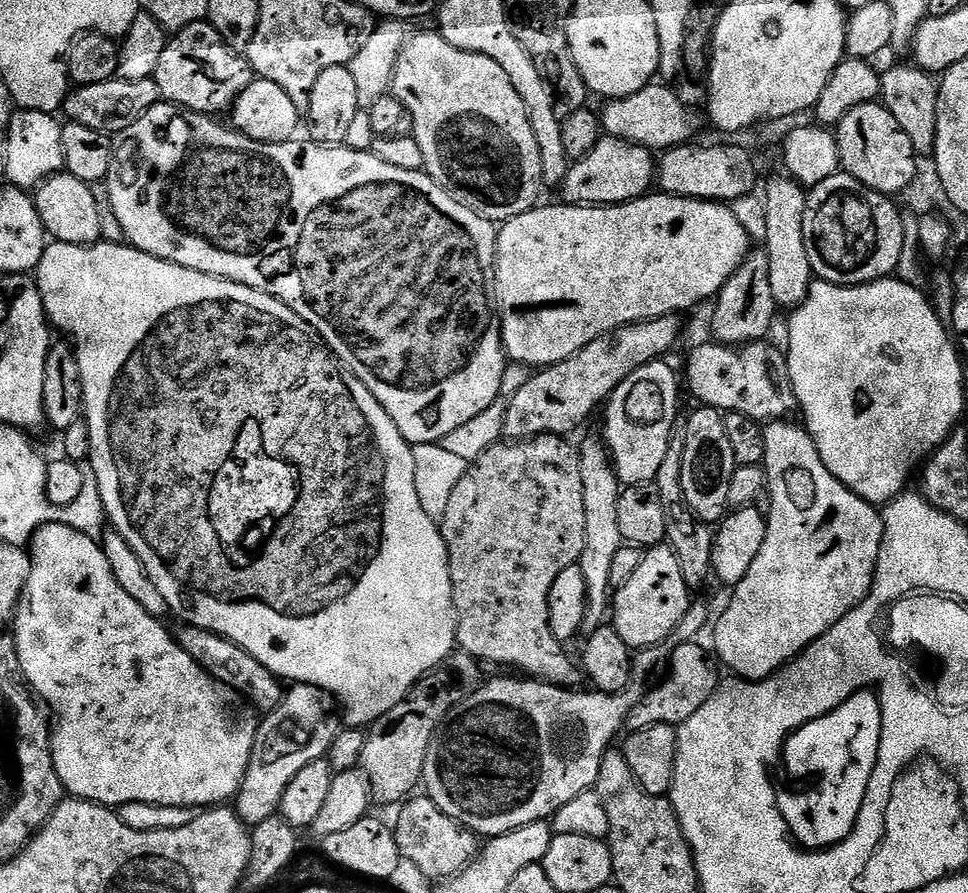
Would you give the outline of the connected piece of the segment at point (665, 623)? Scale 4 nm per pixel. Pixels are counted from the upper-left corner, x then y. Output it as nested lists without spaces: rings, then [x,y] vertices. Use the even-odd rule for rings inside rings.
[[[668,546],[647,549],[640,557],[638,570],[630,574],[625,584],[615,589],[612,600],[610,627],[630,650],[654,648],[675,633],[678,622],[690,603],[690,589],[684,581],[680,557]]]

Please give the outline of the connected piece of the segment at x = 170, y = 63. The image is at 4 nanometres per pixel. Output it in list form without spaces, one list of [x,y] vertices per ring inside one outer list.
[[[201,22],[186,26],[165,43],[154,79],[159,95],[167,103],[190,112],[217,114],[231,109],[238,94],[252,84],[254,73],[247,59],[229,48],[211,24]]]

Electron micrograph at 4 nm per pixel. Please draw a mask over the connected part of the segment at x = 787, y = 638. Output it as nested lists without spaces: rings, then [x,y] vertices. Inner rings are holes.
[[[772,422],[763,429],[764,458],[762,467],[768,497],[766,538],[758,550],[758,558],[754,558],[754,566],[750,566],[750,570],[746,570],[746,578],[742,578],[742,582],[738,582],[734,586],[733,592],[736,593],[733,594],[732,601],[725,606],[724,613],[721,614],[720,621],[716,624],[716,656],[736,675],[736,678],[744,682],[769,679],[773,674],[781,671],[785,664],[795,660],[819,636],[829,632],[843,616],[850,614],[858,605],[864,603],[868,593],[872,590],[872,579],[876,576],[876,563],[880,557],[880,543],[884,537],[884,522],[881,513],[873,505],[854,495],[844,484],[835,480],[821,462],[820,455],[816,453],[816,448],[812,445],[812,438],[807,431],[799,423],[796,423],[797,425],[788,423]]]

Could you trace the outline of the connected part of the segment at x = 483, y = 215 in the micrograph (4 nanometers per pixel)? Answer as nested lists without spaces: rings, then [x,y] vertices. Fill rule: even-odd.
[[[439,31],[420,32],[413,40],[405,39],[403,41],[400,53],[396,59],[396,65],[392,71],[392,87],[391,95],[395,96],[398,102],[402,102],[402,106],[406,106],[406,110],[412,119],[412,136],[418,142],[418,150],[422,150],[422,162],[424,163],[423,171],[428,173],[428,177],[437,184],[446,194],[450,194],[450,198],[454,198],[454,202],[458,202],[466,210],[470,210],[482,220],[490,220],[493,222],[503,222],[505,220],[513,220],[518,214],[528,212],[537,203],[536,200],[536,180],[541,179],[540,175],[540,151],[538,144],[534,138],[534,130],[528,121],[528,111],[522,102],[520,95],[508,78],[506,72],[490,58],[486,58],[480,54],[473,52],[462,52],[450,46],[439,34]]]

